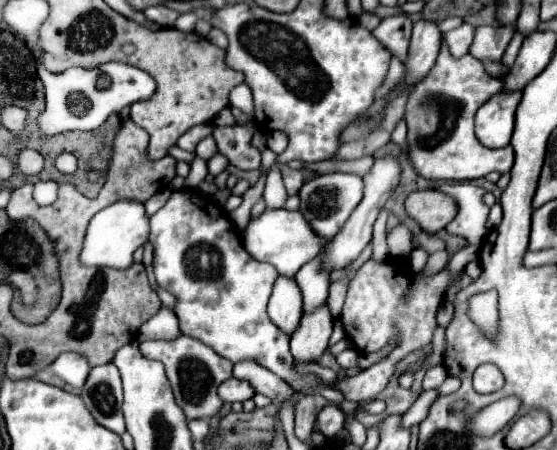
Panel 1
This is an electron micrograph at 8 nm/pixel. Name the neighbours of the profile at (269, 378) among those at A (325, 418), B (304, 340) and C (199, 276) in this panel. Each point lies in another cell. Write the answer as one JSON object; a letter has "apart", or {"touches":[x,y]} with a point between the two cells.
{"A":"apart","B":"apart","C":{"touches":[268,369]}}

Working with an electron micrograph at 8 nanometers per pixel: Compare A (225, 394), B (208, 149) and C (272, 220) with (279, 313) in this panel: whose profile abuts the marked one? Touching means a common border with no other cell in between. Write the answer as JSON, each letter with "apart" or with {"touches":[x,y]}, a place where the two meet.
{"A":"apart","B":"apart","C":{"touches":[287,276]}}

